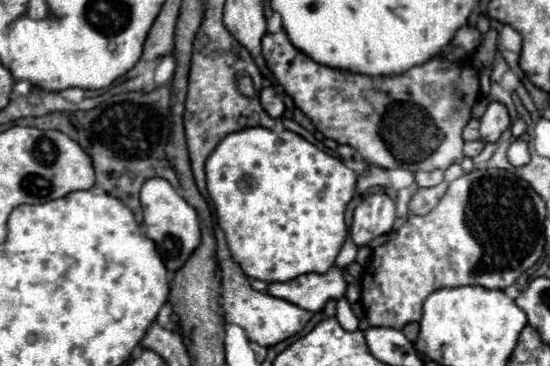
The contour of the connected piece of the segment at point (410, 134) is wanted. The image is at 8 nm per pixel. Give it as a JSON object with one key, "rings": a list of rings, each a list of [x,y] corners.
{"rings":[[[464,25],[456,31],[452,43],[444,47],[442,53],[434,55],[430,61],[408,69],[402,75],[384,75],[368,77],[360,73],[350,73],[344,69],[334,69],[312,61],[306,53],[296,49],[286,31],[266,33],[262,37],[262,55],[266,65],[284,87],[284,91],[294,99],[296,107],[314,123],[314,127],[328,139],[334,139],[342,145],[354,147],[366,163],[372,163],[382,169],[408,169],[408,171],[434,171],[448,169],[452,163],[462,163],[462,129],[472,117],[472,107],[480,97],[480,73],[470,63],[474,51],[482,41],[482,33]]]}

